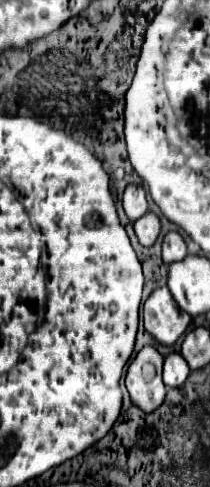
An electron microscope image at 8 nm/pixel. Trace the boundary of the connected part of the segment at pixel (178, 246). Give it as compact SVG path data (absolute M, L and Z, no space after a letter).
M168 231L164 235L162 241L162 259L164 263L172 263L172 261L180 261L186 257L186 243L182 239L182 235L178 231Z

